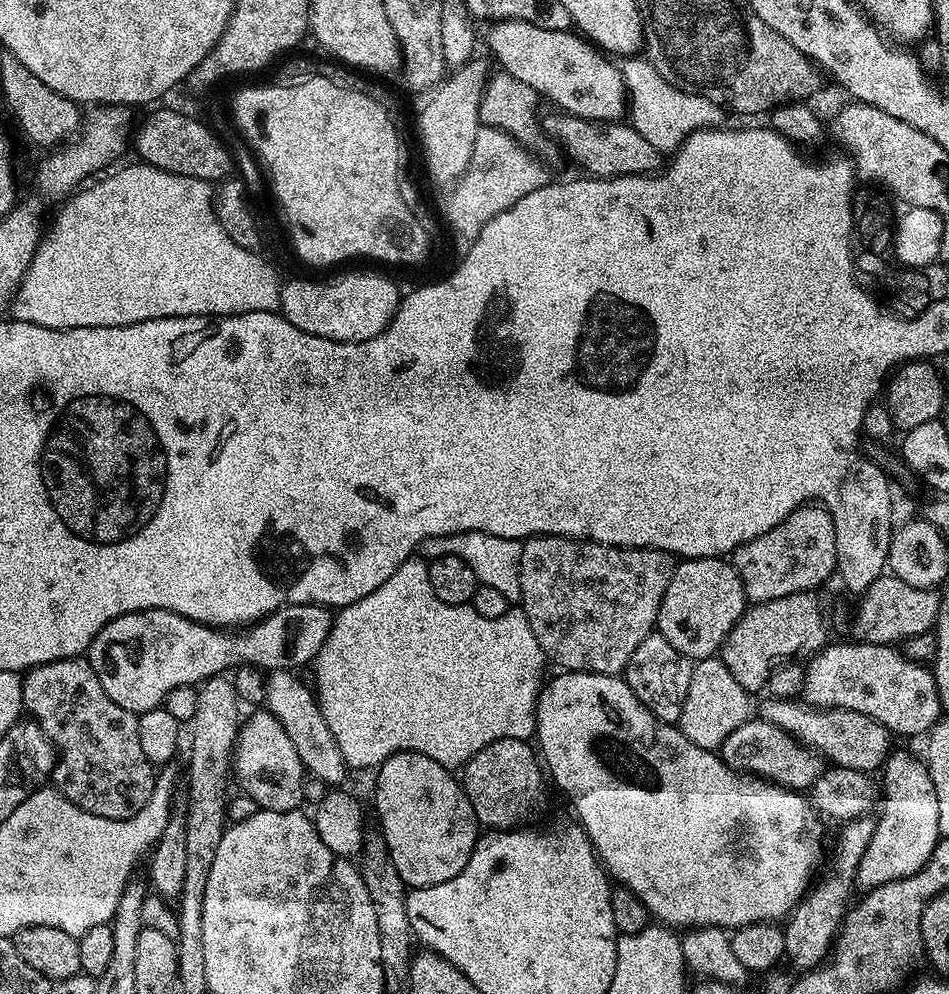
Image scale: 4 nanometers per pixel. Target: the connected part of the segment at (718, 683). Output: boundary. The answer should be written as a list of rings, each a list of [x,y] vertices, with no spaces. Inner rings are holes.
[[[718,658],[698,660],[693,663],[690,690],[686,690],[686,702],[682,702],[682,714],[678,721],[680,732],[694,746],[702,746],[709,750],[719,749],[722,742],[732,731],[738,730],[750,719],[748,712],[749,693],[745,692],[734,674],[726,670],[726,666]]]

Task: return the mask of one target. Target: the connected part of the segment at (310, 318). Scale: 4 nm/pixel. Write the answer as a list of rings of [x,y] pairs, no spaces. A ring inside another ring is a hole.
[[[348,272],[329,284],[285,279],[280,289],[279,311],[291,324],[298,326],[298,330],[345,344],[373,340],[382,334],[394,318],[401,299],[402,292],[396,289],[394,281],[376,272]]]

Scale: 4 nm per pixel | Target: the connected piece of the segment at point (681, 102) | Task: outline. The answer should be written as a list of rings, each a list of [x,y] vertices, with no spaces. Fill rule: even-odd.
[[[642,56],[629,57],[621,67],[624,78],[625,91],[629,97],[628,118],[633,128],[638,130],[646,142],[651,142],[655,149],[662,154],[668,154],[677,150],[690,133],[700,131],[704,128],[719,127],[725,123],[725,111],[716,103],[710,102],[708,98],[701,95],[690,94],[671,86],[656,70],[649,61]]]

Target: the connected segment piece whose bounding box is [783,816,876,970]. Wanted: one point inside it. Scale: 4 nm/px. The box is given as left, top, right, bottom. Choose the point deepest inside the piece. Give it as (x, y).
(814, 923)

